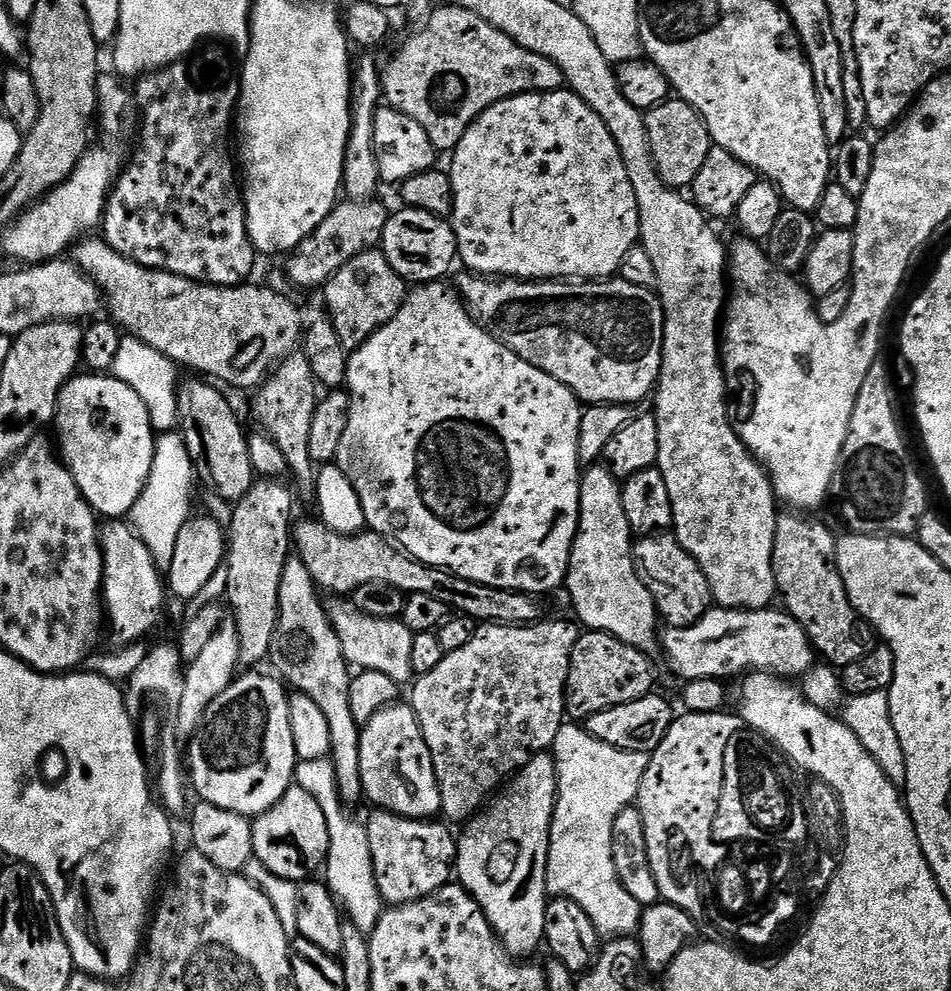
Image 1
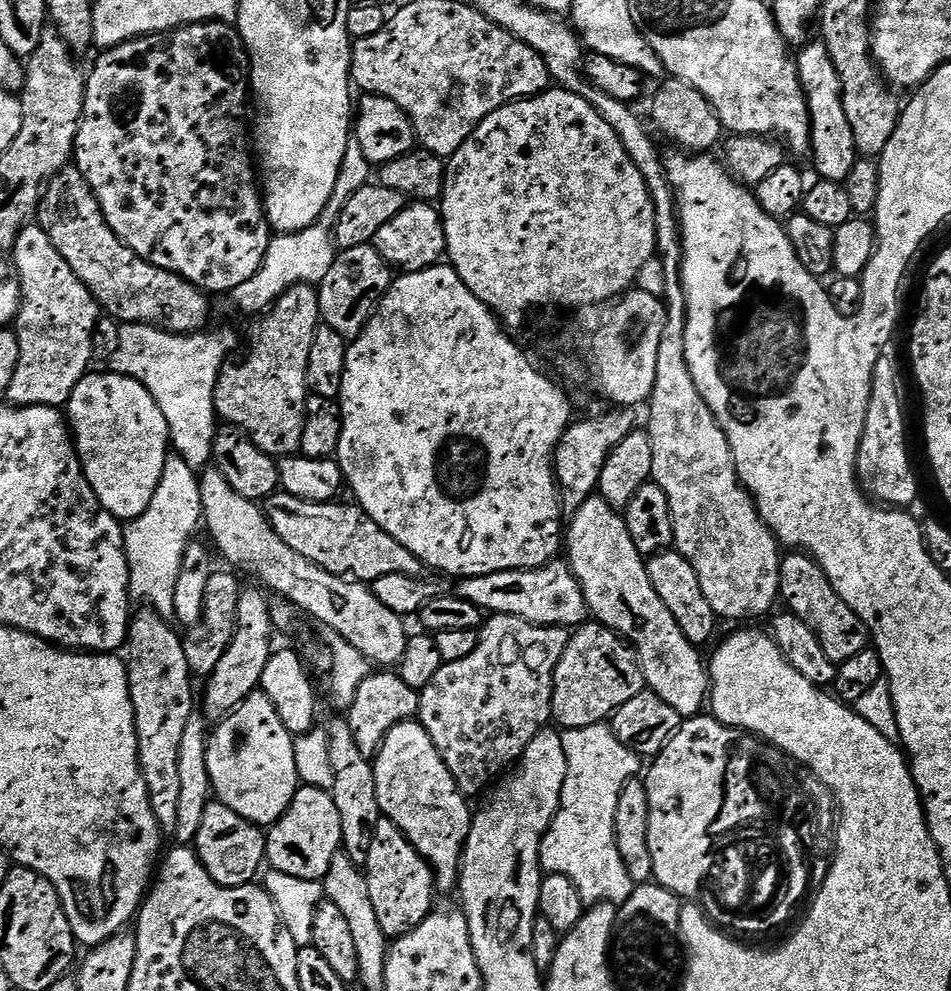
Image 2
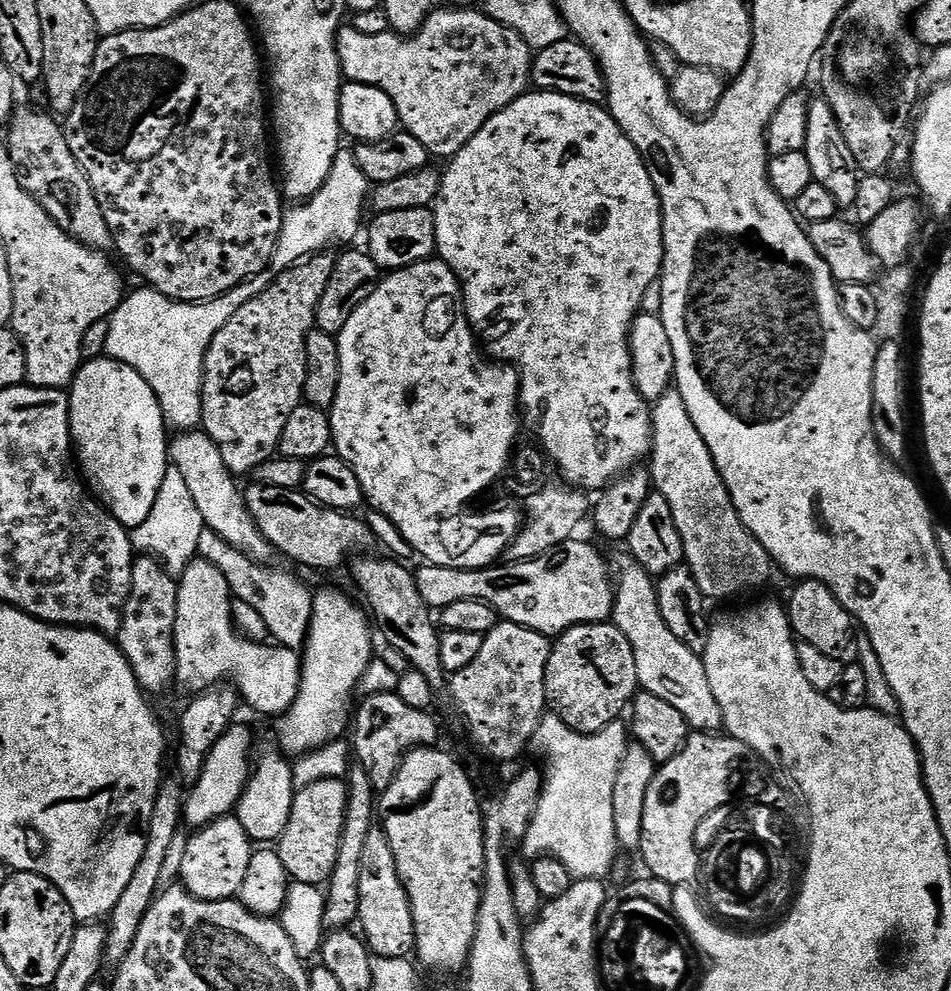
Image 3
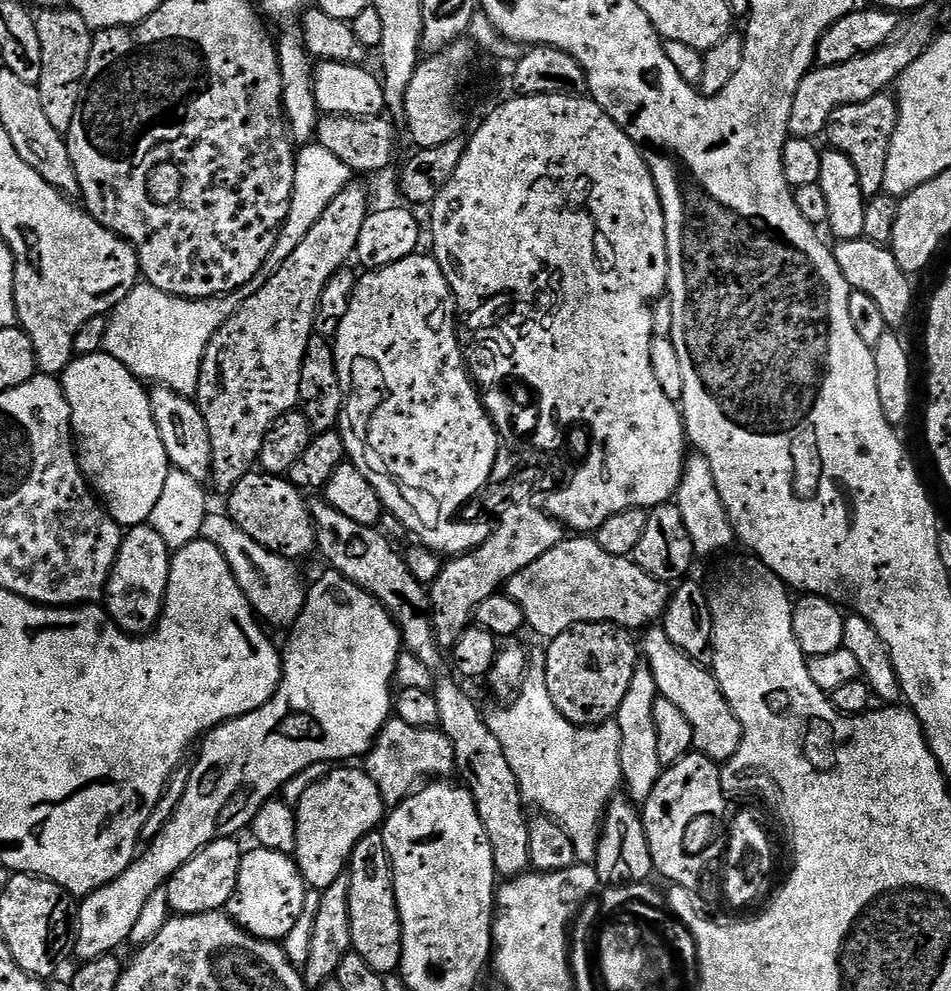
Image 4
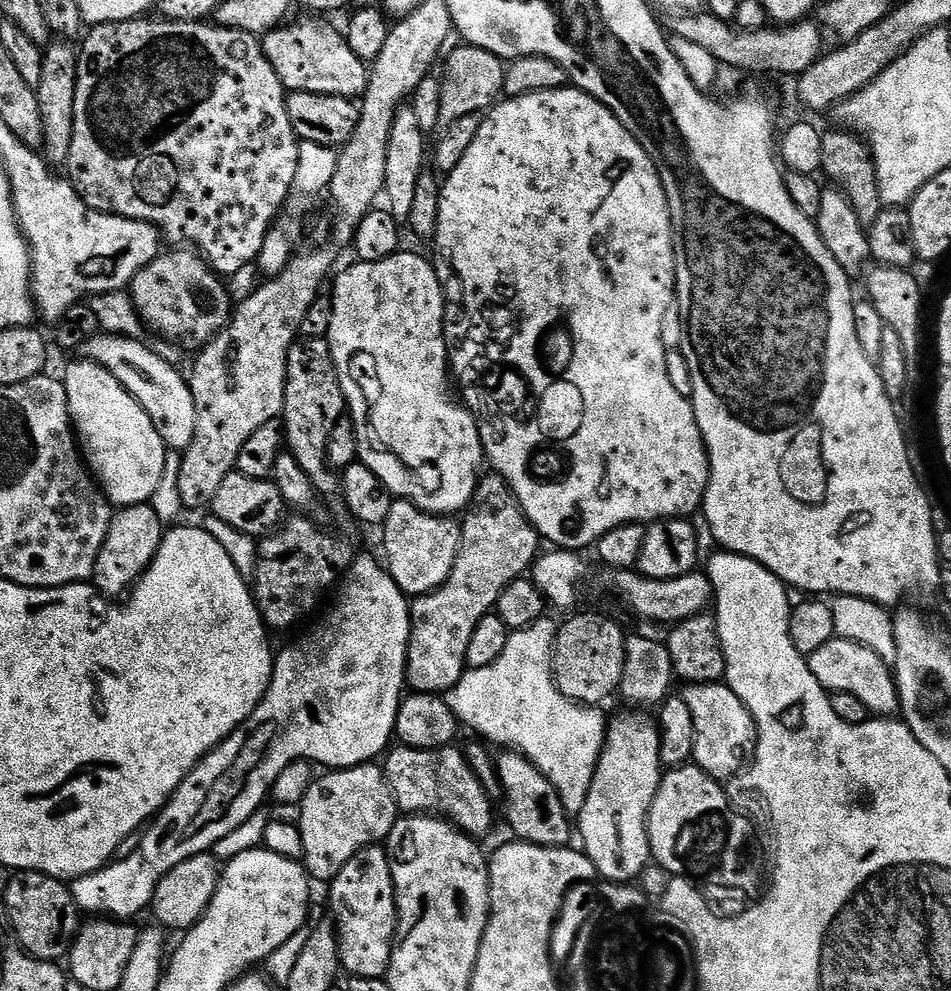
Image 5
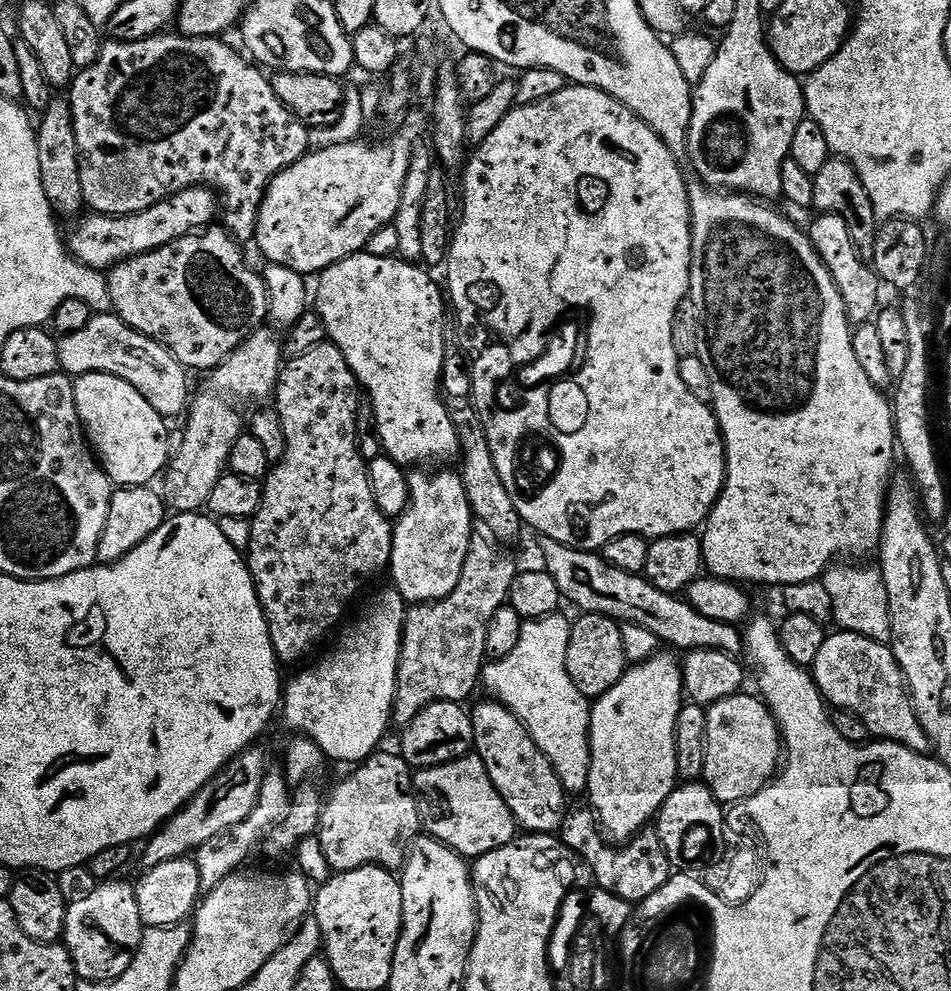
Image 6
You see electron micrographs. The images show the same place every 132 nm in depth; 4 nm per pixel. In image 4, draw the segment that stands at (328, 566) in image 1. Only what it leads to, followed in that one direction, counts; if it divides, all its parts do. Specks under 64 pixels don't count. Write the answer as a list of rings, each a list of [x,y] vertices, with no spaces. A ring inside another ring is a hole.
[[[253,470],[245,474],[242,482],[234,486],[231,492],[227,493],[228,508],[226,515],[231,518],[241,530],[246,530],[254,542],[266,546],[266,550],[277,552],[279,556],[284,556],[287,560],[300,562],[303,556],[308,556],[311,552],[317,551],[316,547],[316,527],[312,521],[312,515],[308,509],[309,501],[304,500],[305,493],[292,485],[287,478],[282,476],[269,476],[263,470]]]

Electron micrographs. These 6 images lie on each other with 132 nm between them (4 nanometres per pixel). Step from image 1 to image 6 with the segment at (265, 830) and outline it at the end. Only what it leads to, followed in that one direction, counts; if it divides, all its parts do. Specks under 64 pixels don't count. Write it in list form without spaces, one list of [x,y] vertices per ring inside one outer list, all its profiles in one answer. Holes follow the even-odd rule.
[[[377,750],[363,761],[359,765],[360,768],[357,772],[352,772],[336,789],[332,792],[332,797],[327,797],[326,803],[320,810],[320,826],[318,829],[318,835],[322,842],[322,854],[326,854],[326,862],[332,867],[333,873],[349,872],[355,868],[361,868],[367,864],[379,864],[381,868],[387,868],[389,870],[403,869],[404,861],[408,854],[408,849],[413,840],[417,839],[422,832],[422,817],[420,814],[420,806],[414,795],[414,789],[412,787],[412,776],[410,775],[410,769],[407,762],[404,761],[404,757],[397,754],[395,751],[384,752],[385,750]]]

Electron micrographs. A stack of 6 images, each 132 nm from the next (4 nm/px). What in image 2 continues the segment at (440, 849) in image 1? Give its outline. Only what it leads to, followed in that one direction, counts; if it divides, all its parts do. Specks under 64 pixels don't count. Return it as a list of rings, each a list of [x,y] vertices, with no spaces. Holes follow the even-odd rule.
[[[382,818],[374,830],[374,838],[370,842],[370,854],[362,866],[366,882],[369,884],[371,905],[374,906],[375,917],[387,938],[395,938],[410,934],[434,911],[432,899],[438,896],[436,877],[431,866],[418,854],[411,842],[398,830],[394,821]]]

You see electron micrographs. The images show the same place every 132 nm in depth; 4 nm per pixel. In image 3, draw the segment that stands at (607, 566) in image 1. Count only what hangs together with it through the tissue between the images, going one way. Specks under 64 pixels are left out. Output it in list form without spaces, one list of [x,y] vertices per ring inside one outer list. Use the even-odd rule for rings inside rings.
[[[623,555],[610,564],[614,573],[612,614],[616,627],[626,634],[634,650],[640,688],[670,702],[670,706],[686,718],[692,732],[719,733],[724,728],[722,706],[718,706],[718,698],[714,698],[714,690],[710,690],[710,678],[706,678],[703,659],[674,638],[674,630],[666,626],[666,618],[662,618],[662,610],[658,606],[653,577],[635,563],[631,555]]]

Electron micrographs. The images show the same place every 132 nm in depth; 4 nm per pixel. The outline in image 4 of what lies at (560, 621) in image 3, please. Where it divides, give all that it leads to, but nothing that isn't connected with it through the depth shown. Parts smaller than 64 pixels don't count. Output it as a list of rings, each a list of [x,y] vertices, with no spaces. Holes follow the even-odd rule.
[[[595,538],[564,539],[561,544],[554,546],[554,550],[546,550],[542,558],[518,570],[518,574],[508,580],[506,591],[521,607],[525,625],[545,638],[562,634],[576,624],[616,624],[619,628],[629,630],[647,629],[663,617],[670,595],[669,585],[665,581],[646,574],[646,570],[639,568],[627,556],[606,554]]]

